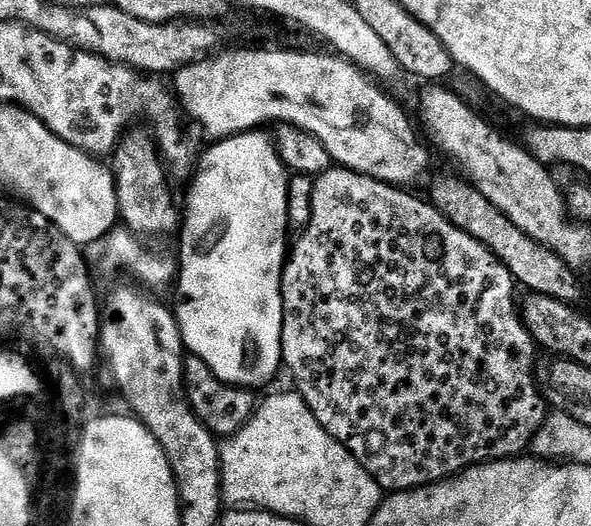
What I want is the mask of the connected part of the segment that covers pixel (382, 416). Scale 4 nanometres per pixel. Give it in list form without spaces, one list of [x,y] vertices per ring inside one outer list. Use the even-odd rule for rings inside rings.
[[[333,165],[328,170],[322,172],[321,175],[315,176],[312,188],[312,216],[308,224],[297,234],[300,236],[297,239],[295,236],[294,242],[290,247],[292,256],[289,257],[288,264],[284,267],[284,276],[281,279],[279,276],[278,279],[278,303],[282,308],[282,314],[278,319],[280,329],[280,358],[286,371],[288,367],[293,381],[296,382],[294,384],[296,394],[302,396],[306,401],[306,405],[310,409],[310,413],[314,413],[318,425],[322,425],[322,429],[326,429],[326,433],[330,433],[330,437],[334,437],[334,441],[341,443],[364,466],[366,473],[370,473],[374,477],[377,485],[388,493],[411,491],[414,487],[426,487],[429,483],[440,482],[441,479],[451,479],[457,471],[464,471],[467,467],[472,467],[476,463],[490,463],[493,459],[510,459],[527,452],[530,447],[529,441],[536,430],[544,423],[546,414],[546,400],[540,394],[534,374],[538,367],[538,362],[536,363],[538,348],[536,342],[532,339],[532,334],[528,331],[527,325],[524,324],[521,312],[518,310],[518,295],[516,299],[518,284],[515,277],[510,273],[510,269],[506,269],[506,265],[502,265],[498,261],[496,254],[488,249],[486,245],[474,241],[465,231],[458,229],[450,221],[446,221],[446,217],[442,217],[442,213],[438,213],[438,209],[433,207],[431,202],[424,200],[423,203],[422,200],[415,199],[414,196],[407,195],[404,191],[407,190],[390,183],[380,183],[376,179],[371,179],[369,175],[360,175],[356,171],[349,171],[347,167],[339,165]]]

